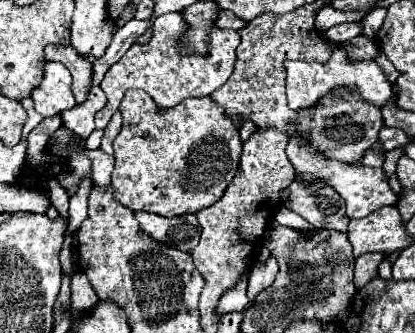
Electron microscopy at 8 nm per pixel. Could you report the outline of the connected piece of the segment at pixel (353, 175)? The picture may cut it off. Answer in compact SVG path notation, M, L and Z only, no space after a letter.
M295 130L289 132L289 144L287 144L287 156L289 162L293 164L295 172L301 174L307 180L325 180L327 184L331 184L341 198L347 204L347 216L349 218L363 218L367 214L371 214L373 210L381 208L381 206L389 206L397 202L395 192L389 188L387 180L383 178L383 170L381 168L369 168L369 166L351 166L351 164L343 164L337 160L327 160L323 154L307 148L305 140L299 140Z

